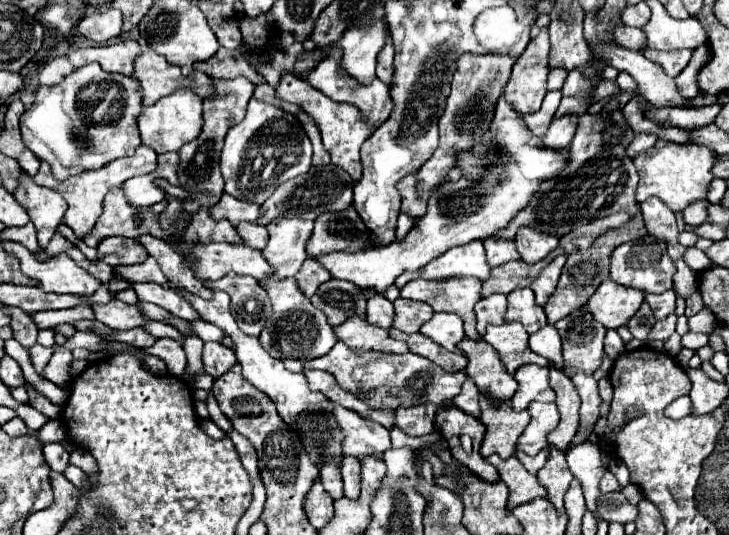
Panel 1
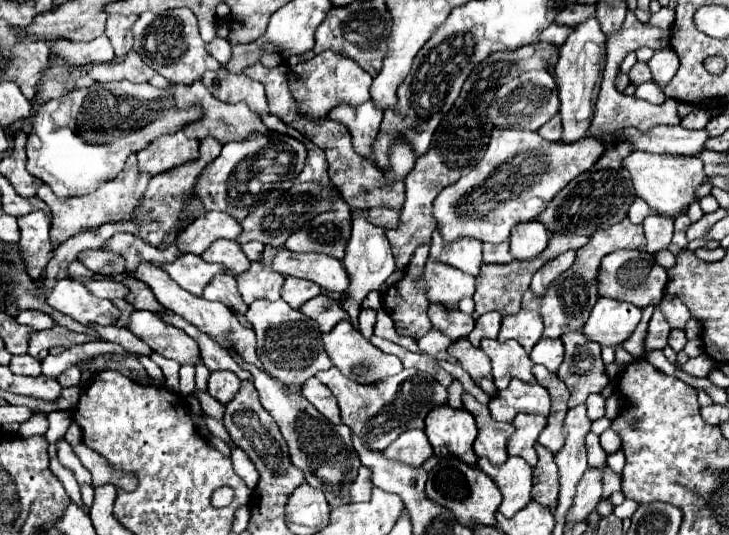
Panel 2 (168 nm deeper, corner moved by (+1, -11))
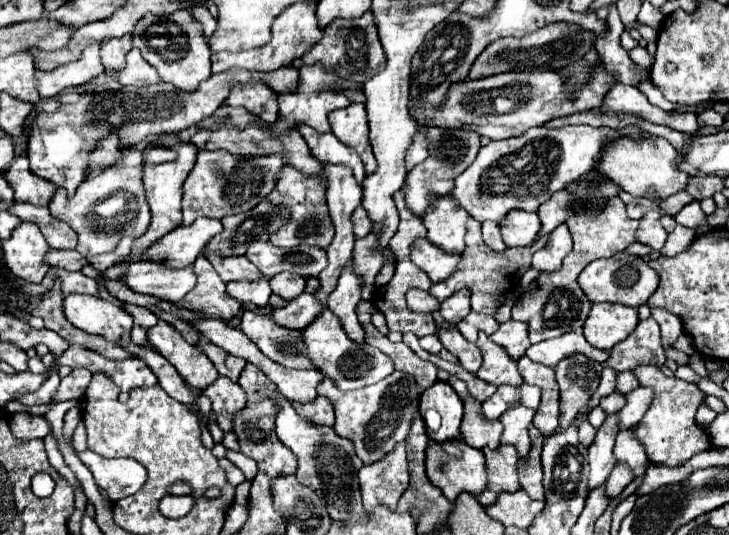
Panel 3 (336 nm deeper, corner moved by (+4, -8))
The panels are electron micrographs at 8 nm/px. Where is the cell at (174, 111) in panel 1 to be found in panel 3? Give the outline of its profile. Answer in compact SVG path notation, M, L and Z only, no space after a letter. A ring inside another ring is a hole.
M168 134L168 136L160 136L156 138L154 142L150 142L146 148L144 148L144 154L154 148L154 146L160 146L160 148L168 148L172 152L176 152L176 160L174 162L166 162L166 164L144 164L142 166L142 184L144 184L144 192L146 192L146 202L150 206L150 212L152 212L152 222L146 230L144 236L140 236L132 248L132 254L124 260L132 260L132 256L136 256L136 252L140 252L140 248L146 248L150 246L154 240L162 238L164 234L168 234L170 230L174 230L176 226L180 226L180 220L182 220L182 210L180 210L180 200L182 200L182 184L184 180L188 178L190 170L194 168L196 164L196 154L198 154L198 148L190 142L184 142L180 140L176 134Z

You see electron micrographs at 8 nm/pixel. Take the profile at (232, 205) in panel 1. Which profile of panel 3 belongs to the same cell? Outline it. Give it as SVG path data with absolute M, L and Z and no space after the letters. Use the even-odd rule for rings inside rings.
M196 218L190 226L178 226L148 250L148 260L164 260L172 268L184 268L200 256L208 242L220 234L222 222L216 218Z

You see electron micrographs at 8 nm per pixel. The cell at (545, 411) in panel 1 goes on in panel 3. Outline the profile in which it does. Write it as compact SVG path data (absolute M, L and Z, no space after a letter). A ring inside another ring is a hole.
M516 406L516 408L510 408L508 412L504 412L504 416L500 416L500 422L504 424L502 444L516 446L516 450L520 452L520 458L526 458L530 452L528 428L532 424L534 414L536 414L536 410L532 410L532 408Z

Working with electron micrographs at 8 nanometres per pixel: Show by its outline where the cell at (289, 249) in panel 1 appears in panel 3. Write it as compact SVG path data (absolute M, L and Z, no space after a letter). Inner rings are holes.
M262 276L260 280L238 280L226 284L228 296L240 300L242 304L254 304L254 306L266 306L268 298L272 296L268 278Z

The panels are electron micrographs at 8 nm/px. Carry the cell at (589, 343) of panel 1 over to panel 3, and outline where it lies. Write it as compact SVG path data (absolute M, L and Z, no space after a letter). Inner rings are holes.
M572 354L560 360L554 370L560 384L560 428L566 428L598 388L602 364L588 356Z

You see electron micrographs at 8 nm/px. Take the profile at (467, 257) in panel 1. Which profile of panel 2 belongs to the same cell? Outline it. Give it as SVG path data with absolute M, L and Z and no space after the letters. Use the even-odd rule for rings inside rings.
M435 229L431 239L429 259L443 261L469 275L479 275L481 243L477 239L457 239L455 243L451 243L451 247L443 247L443 237Z

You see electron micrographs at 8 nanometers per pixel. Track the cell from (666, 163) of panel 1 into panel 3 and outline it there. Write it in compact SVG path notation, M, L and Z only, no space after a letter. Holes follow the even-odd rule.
M664 138L644 140L644 144L636 144L634 140L620 140L620 144L612 144L608 152L604 152L604 160L600 160L600 172L606 174L610 180L616 180L620 188L632 196L646 198L648 194L664 200L672 194L678 194L688 184L688 174L678 168L684 162L684 156L676 152L676 148Z

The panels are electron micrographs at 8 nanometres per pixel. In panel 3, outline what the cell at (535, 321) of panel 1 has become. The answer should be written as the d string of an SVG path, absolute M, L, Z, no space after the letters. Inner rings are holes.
M508 320L508 322L502 322L500 328L490 336L492 342L500 344L502 348L506 348L506 352L518 360L524 356L526 348L530 346L530 340L528 340L528 324L524 322L518 322L518 320Z

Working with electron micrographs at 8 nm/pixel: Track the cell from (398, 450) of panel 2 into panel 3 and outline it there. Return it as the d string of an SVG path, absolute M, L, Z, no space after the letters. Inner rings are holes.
M398 442L384 458L374 464L362 466L358 472L362 504L366 512L376 508L376 504L386 504L396 508L396 502L408 488L408 444Z

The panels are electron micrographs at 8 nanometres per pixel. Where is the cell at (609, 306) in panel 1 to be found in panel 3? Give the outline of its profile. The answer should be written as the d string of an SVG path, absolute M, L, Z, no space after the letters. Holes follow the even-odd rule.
M596 302L584 324L586 340L600 348L612 350L618 342L632 334L638 324L638 312L630 306L610 304L610 302Z

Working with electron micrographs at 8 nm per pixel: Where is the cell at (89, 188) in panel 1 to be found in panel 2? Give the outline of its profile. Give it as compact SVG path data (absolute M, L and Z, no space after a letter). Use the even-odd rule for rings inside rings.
M129 159L125 169L115 179L103 183L103 187L99 187L91 195L55 197L55 193L47 185L41 185L39 191L37 191L37 197L43 199L49 205L51 213L53 213L53 219L51 219L51 243L59 245L59 243L67 241L71 235L77 235L79 231L101 227L103 223L107 223L107 219L123 219L123 215L131 215L131 207L135 207L135 203L139 203L139 199L143 199L143 193L147 189L149 179L151 179L149 175L139 173L137 161Z

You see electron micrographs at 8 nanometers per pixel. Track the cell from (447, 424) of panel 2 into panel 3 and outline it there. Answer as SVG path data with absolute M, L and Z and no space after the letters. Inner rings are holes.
M436 382L420 396L420 414L424 416L430 408L442 416L442 426L438 432L428 432L428 438L438 444L442 444L444 440L460 440L464 408L458 394L452 392L452 388L446 382Z

